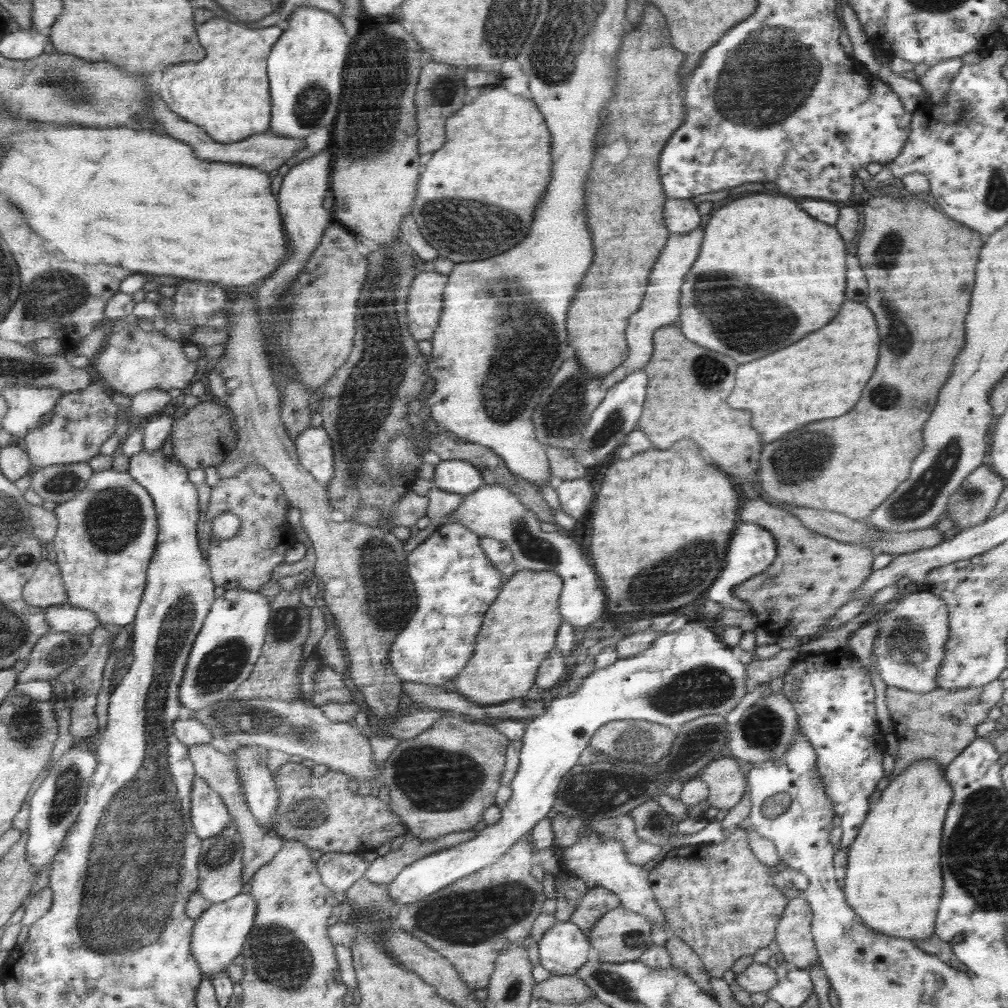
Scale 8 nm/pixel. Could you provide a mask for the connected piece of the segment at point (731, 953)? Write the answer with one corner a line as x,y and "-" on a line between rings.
739,826
722,843
686,845
663,854
659,865
651,869
650,881
659,907
666,912
670,933
681,938
699,956
711,977
722,979
724,972
741,956
754,955
772,942
778,918
782,918
782,910
789,902
774,883
775,876
783,871
782,862
768,866
756,858
749,847
747,830

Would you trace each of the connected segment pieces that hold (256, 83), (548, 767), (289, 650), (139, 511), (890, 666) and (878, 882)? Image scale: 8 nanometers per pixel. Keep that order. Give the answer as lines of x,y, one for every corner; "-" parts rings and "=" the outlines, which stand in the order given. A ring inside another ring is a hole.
216,18
200,28
200,38
204,48
208,48
208,60
198,64
184,64
168,68
159,84
163,99
169,107
182,115
186,121
204,126
216,141
224,144
238,143
256,132
266,132
270,126
270,94
266,76
266,56
270,54
276,40
280,39
282,28
250,28
246,24
230,22
232,18
=
691,622
678,632
662,634
644,653
631,658
619,659
606,668
596,669
583,681
578,691
556,697
541,715
526,724
521,738
523,746
519,757
519,768
509,784
512,794
510,800
501,808
501,819
497,823
487,825
468,842
447,847
442,851
438,850
404,867
399,875
387,884
390,900
394,900
398,906
419,903
420,900
435,895
435,892
463,879
472,872
498,862
501,856
510,851
525,835
531,833
534,826
550,812
550,808
556,802
555,794
562,777
579,764
580,756
590,747
590,740
594,738
595,732
606,723
626,719
646,720
676,730
683,724
708,714
726,717
726,714
732,712
740,704
744,694
750,692
752,689
746,686
746,672
744,672
742,661
734,658
732,650
724,646
708,630
708,627
=
281,590
270,602
269,607
270,622
268,622
264,646
258,661
254,663
249,678
240,684
240,690
235,694
237,700
243,698
296,700
298,698
296,674
298,674
298,666
300,666
304,640
310,634
310,630
308,630
308,624
310,624
309,606
304,606
300,602
300,594
294,594
294,590
=
112,467
95,472
87,489
74,500
60,503
56,508
59,529
55,552
63,568
63,577
70,593
72,606
90,609
98,614
102,625
128,628
136,623
147,586
148,575
159,546
160,521
155,497
128,470
=
927,590
910,593
895,600
879,614
878,633
874,636
872,654
876,656
880,675
887,686
909,692
934,692
936,678
950,638
946,601
=
934,760
914,762
903,774
892,778
882,791
880,799
863,822
859,834
848,847
844,878
843,891
846,893
847,904
862,917
868,928
913,942
926,940
934,934
943,890
940,866
942,829
945,812
953,799
952,795
953,790
947,781
946,770
940,762

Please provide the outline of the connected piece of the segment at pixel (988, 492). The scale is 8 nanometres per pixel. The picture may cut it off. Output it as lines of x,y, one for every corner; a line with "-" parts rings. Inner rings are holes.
990,466
976,468
950,496
950,504
942,518
953,520
956,532
982,524
994,510
1002,490
1004,480

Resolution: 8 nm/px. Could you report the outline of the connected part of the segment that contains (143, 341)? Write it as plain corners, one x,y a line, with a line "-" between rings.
135,328
133,331
120,330
108,335
103,349
94,357
95,362
91,367
103,381
114,388
118,393
128,396
136,396
146,390
161,388
183,390
190,386
198,372
198,362
188,360
184,354
184,341
176,341
169,338
163,331
157,329

